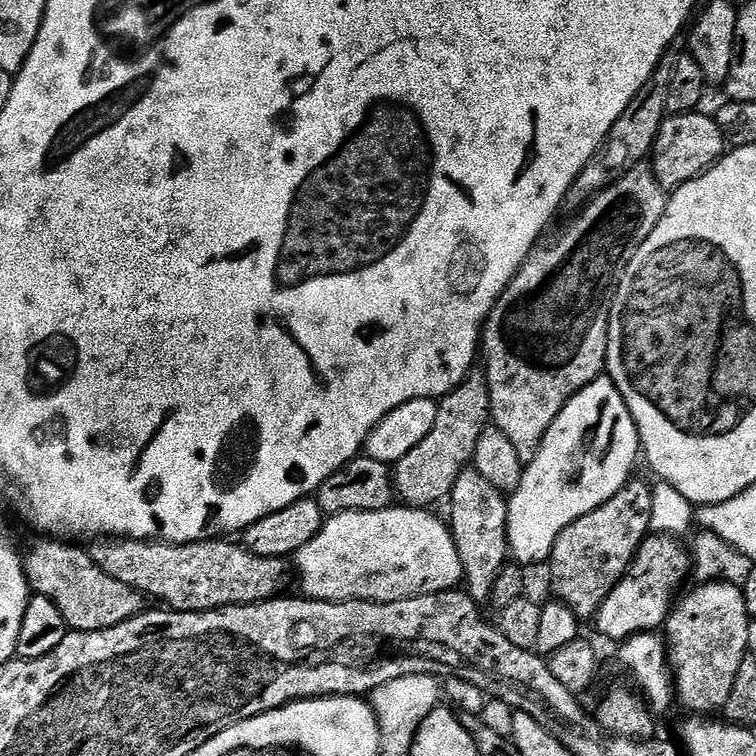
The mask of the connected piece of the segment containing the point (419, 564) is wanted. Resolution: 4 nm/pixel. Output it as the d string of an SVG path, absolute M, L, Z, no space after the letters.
M393 506L383 508L377 512L347 512L337 516L329 516L325 519L322 530L302 550L298 550L294 557L294 572L300 575L300 588L305 597L309 600L325 600L326 602L346 602L347 600L369 600L370 602L398 602L406 598L418 598L419 596L433 596L439 592L451 592L464 579L462 570L462 558L458 556L458 546L454 544L452 529L447 523L444 524L436 516L431 516L431 511L422 508L410 508L407 506Z

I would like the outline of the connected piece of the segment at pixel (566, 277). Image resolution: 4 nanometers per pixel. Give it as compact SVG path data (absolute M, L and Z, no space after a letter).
M643 163L631 168L618 182L593 196L549 244L541 243L533 248L516 277L496 300L482 329L482 371L490 390L491 423L510 438L510 446L520 456L532 457L540 449L550 426L554 426L554 418L562 414L566 402L605 375L608 327L616 287L638 246L650 238L654 226L664 217L667 204L668 196L658 186L651 167Z

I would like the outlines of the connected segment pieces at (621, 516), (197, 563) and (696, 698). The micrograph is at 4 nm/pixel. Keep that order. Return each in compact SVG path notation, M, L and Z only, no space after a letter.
M639 478L629 480L614 498L598 510L582 514L554 542L552 556L546 571L552 583L552 592L559 603L565 604L581 622L588 622L606 600L606 594L627 574L636 557L640 543L650 535L650 510L652 509L652 484L643 484Z
M100 538L90 548L90 555L110 578L118 578L149 601L161 600L161 605L174 612L209 612L215 608L230 608L233 604L258 604L279 597L285 591L284 583L290 576L290 564L279 556L259 556L243 543L228 544L227 539L199 540L193 544L166 544L163 540L130 540L127 538Z
M706 582L696 586L681 603L669 613L665 621L664 641L673 674L677 701L694 714L714 714L723 709L734 690L735 675L742 659L749 653L751 616L746 610L745 596L739 585L726 582Z

